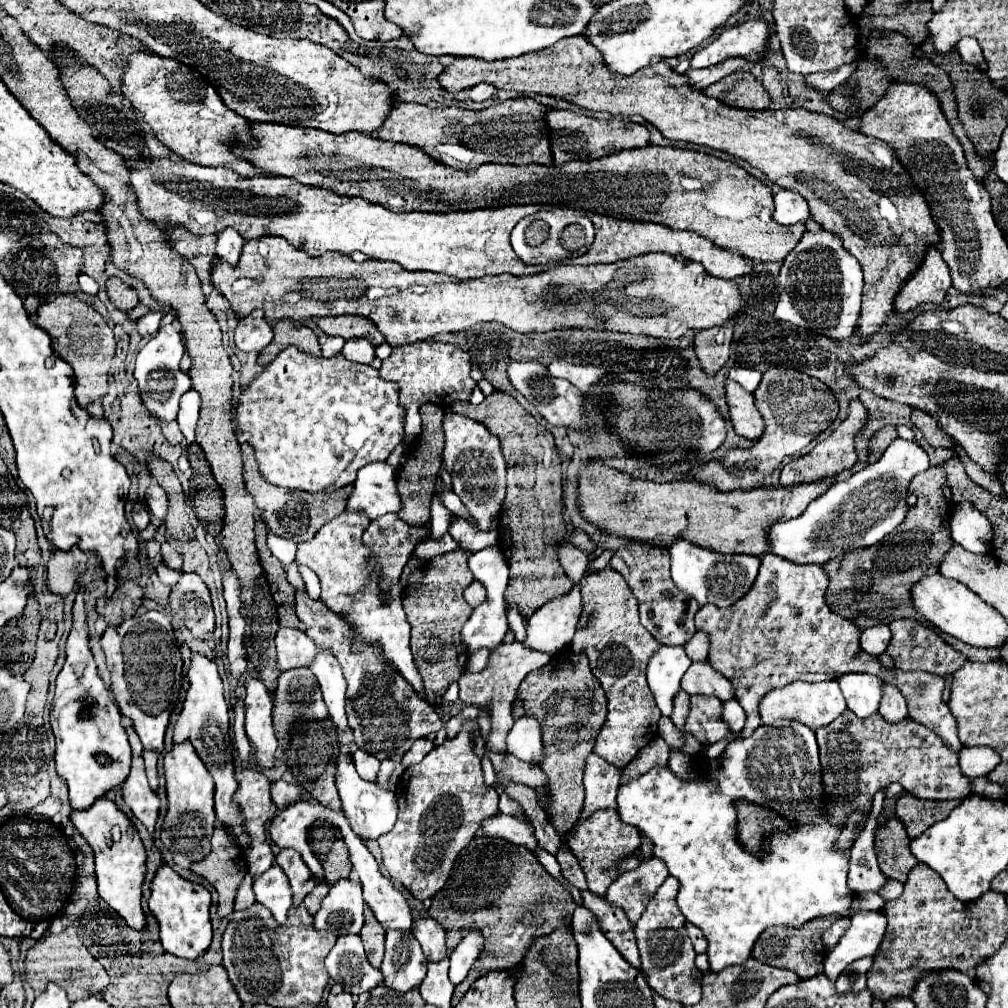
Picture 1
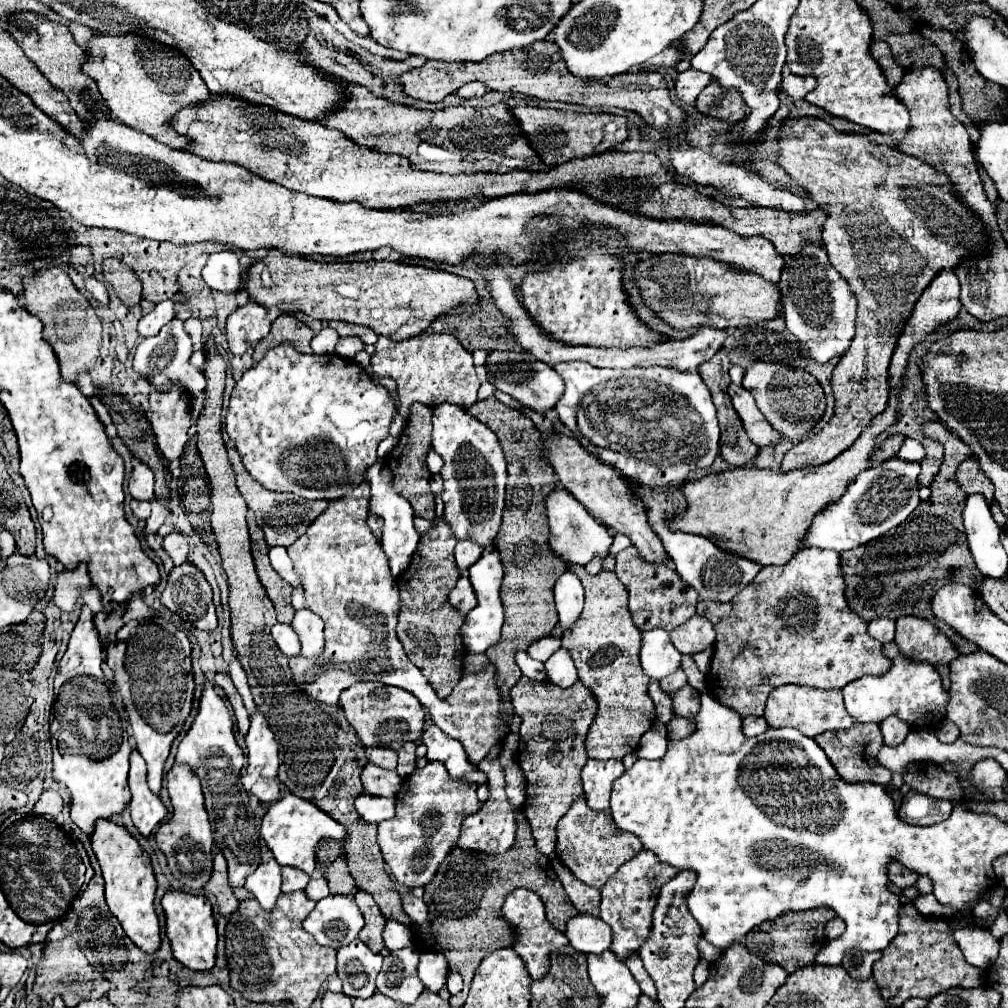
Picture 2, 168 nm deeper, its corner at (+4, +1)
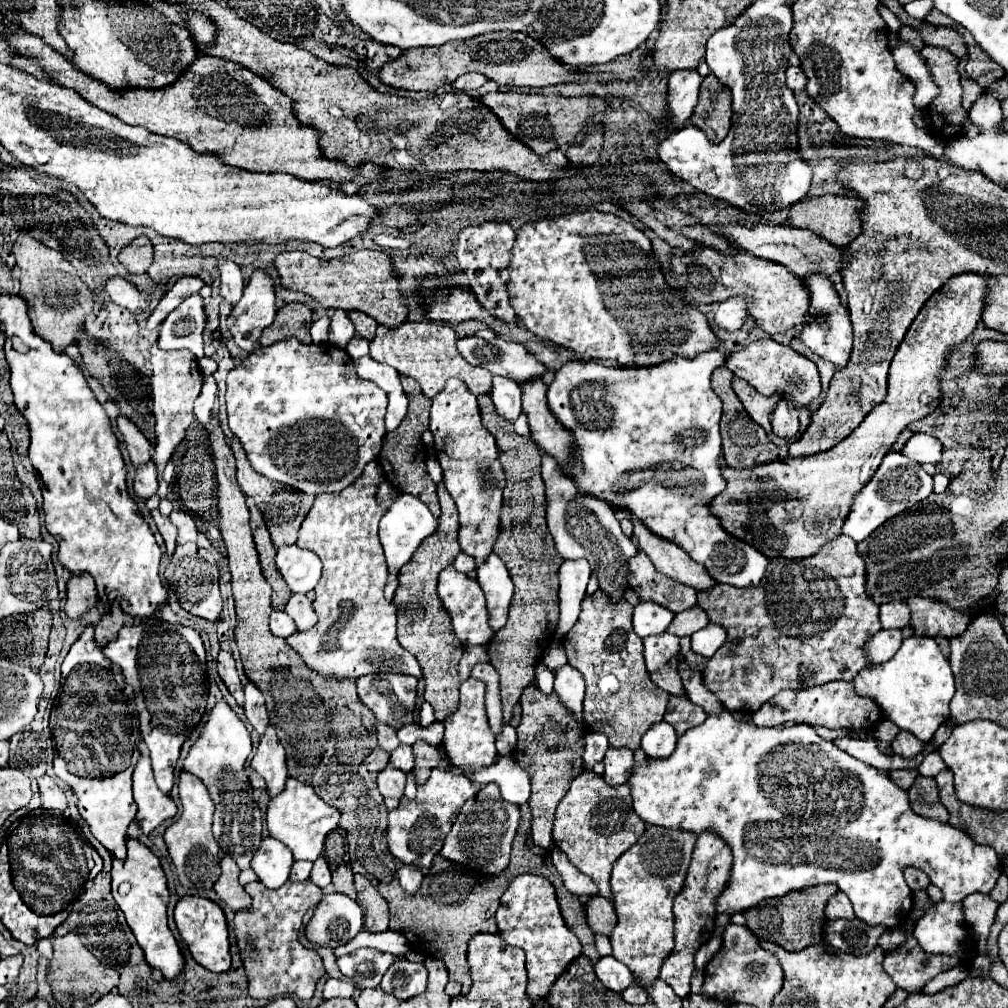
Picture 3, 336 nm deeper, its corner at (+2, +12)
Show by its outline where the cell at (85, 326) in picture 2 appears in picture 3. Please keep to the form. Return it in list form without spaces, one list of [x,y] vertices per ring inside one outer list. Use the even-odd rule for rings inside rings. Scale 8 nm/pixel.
[[[22,235],[14,249],[16,265],[20,267],[20,295],[30,305],[30,321],[34,331],[52,343],[56,353],[66,351],[68,345],[74,345],[78,335],[84,331],[84,321],[94,309],[94,299],[86,283],[78,277],[76,269],[64,259],[60,251],[54,251],[30,235]]]

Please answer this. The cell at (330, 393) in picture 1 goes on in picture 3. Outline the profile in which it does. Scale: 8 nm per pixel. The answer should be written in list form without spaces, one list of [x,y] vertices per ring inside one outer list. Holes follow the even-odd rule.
[[[290,337],[290,339],[284,339],[284,341],[278,341],[278,343],[270,345],[270,347],[258,347],[238,367],[234,367],[228,373],[226,385],[228,385],[228,391],[226,391],[226,409],[228,409],[230,431],[240,439],[250,465],[260,475],[268,477],[270,481],[280,481],[284,485],[290,485],[290,487],[300,489],[300,491],[310,493],[310,495],[340,493],[344,487],[352,485],[360,477],[364,465],[370,463],[370,461],[374,461],[378,457],[378,453],[380,453],[382,439],[386,435],[386,429],[384,429],[384,415],[386,415],[386,405],[388,405],[386,391],[382,391],[378,385],[374,385],[374,383],[358,377],[358,373],[354,369],[354,359],[344,349],[338,349],[338,347],[330,345],[330,343],[322,343],[322,345],[310,343],[310,345],[304,345],[298,339]]]

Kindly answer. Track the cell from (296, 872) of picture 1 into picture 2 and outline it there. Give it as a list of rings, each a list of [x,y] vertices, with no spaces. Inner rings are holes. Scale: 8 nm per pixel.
[[[282,868],[282,892],[290,894],[296,890],[304,890],[310,876],[306,872],[300,872],[298,868]]]

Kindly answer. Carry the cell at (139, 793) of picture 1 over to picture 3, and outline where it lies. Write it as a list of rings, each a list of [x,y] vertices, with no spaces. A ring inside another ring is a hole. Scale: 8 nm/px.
[[[140,755],[136,767],[134,767],[134,801],[138,805],[138,825],[148,835],[154,827],[158,827],[164,819],[170,819],[176,815],[176,803],[170,799],[170,795],[162,793],[152,775],[150,757]]]

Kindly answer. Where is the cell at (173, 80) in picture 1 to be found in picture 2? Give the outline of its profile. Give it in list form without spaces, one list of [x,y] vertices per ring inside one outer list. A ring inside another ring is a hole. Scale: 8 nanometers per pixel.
[[[100,32],[88,40],[86,54],[84,74],[98,84],[108,110],[118,120],[176,150],[184,150],[188,146],[188,140],[176,134],[168,120],[180,108],[204,102],[208,98],[208,88],[182,52],[132,32],[124,36]]]

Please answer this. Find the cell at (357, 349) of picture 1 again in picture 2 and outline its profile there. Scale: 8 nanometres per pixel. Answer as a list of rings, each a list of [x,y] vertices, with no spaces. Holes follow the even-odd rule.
[[[340,338],[334,352],[336,352],[338,356],[342,356],[342,358],[350,358],[350,360],[352,360],[362,348],[364,348],[362,340],[356,340],[356,338]]]

